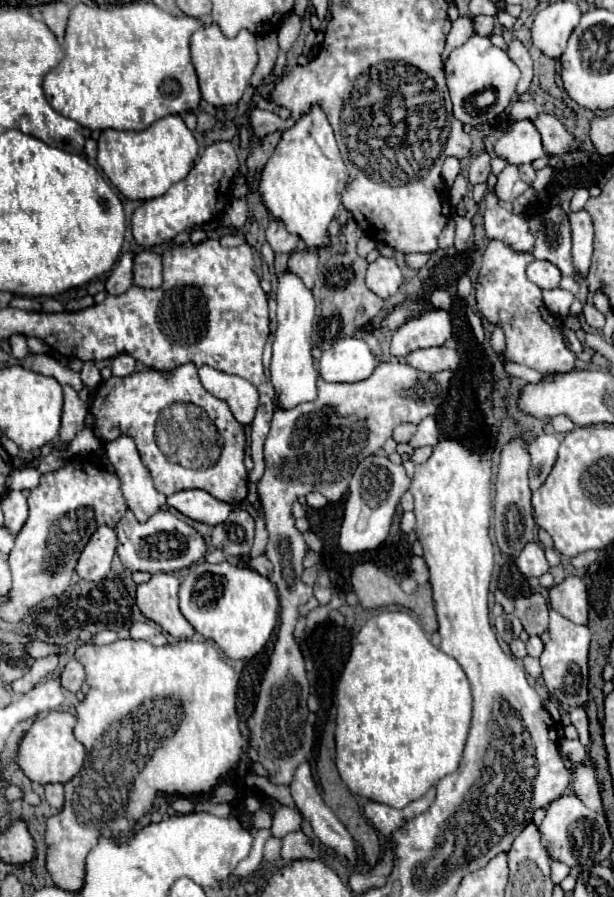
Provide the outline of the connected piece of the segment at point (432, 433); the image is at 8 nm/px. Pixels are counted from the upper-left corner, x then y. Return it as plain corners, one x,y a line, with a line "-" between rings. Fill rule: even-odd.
432,416
424,418
420,422
418,432
412,436
412,440
408,442
412,448
420,448
420,446
436,446
438,444
438,432
436,432
436,420

